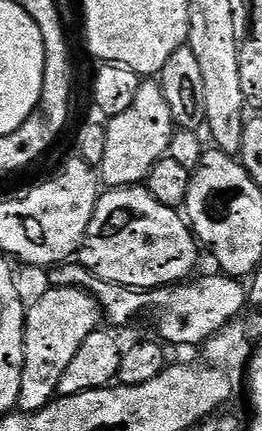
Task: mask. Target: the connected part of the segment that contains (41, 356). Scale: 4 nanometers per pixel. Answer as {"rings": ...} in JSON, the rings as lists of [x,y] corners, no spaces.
{"rings":[[[73,286],[48,288],[48,291],[27,307],[25,320],[25,368],[22,370],[22,386],[19,405],[25,414],[37,414],[40,409],[32,402],[46,398],[50,402],[57,397],[62,380],[70,360],[78,348],[82,348],[90,332],[101,329],[102,311],[85,291],[76,290]]]}

